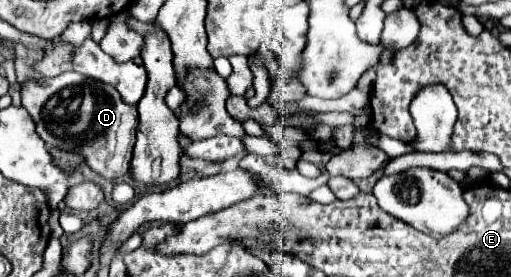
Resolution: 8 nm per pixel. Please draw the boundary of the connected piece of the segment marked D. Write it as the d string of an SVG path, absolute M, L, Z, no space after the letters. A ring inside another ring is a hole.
M63 72L53 78L29 82L21 90L21 96L23 108L31 114L37 134L49 148L81 154L83 162L95 174L107 180L125 176L129 172L139 114L137 106L121 102L121 96L113 86L77 72Z

